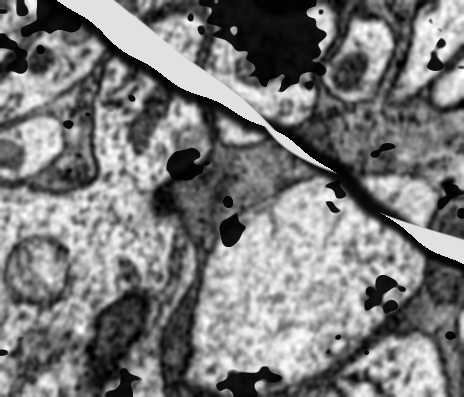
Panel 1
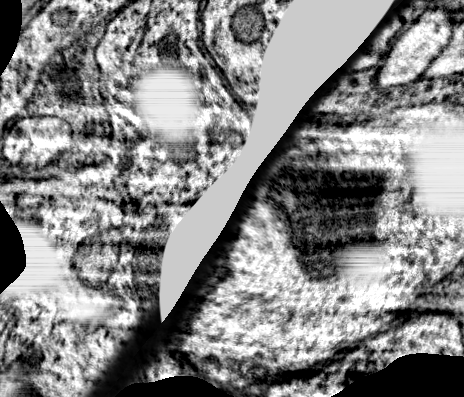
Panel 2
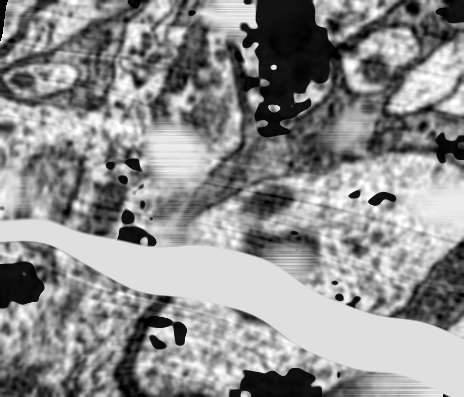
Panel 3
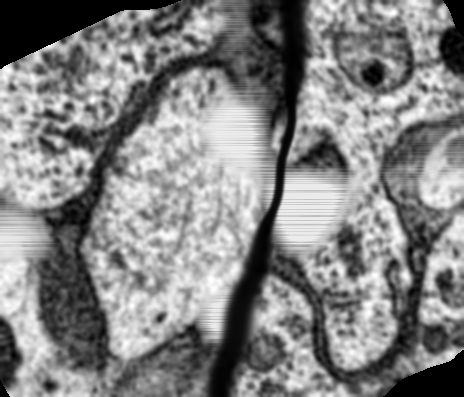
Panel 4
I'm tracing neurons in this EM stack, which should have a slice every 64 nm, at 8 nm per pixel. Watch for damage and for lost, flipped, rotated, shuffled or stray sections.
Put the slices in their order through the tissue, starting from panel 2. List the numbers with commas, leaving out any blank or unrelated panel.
2, 3, 1, 4

